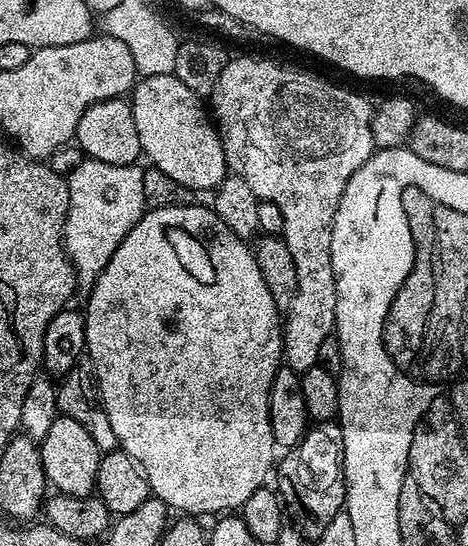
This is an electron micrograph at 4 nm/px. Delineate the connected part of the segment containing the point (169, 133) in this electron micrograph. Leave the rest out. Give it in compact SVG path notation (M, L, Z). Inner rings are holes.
M174 74L142 77L131 89L129 103L137 122L143 156L151 159L154 168L167 174L180 189L214 190L227 179L229 169L216 121L209 115L201 96Z

